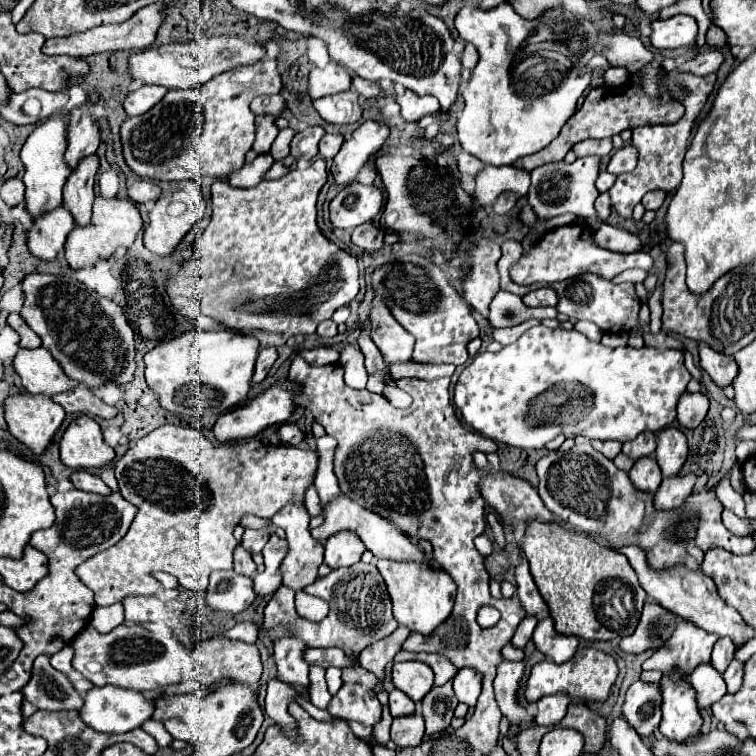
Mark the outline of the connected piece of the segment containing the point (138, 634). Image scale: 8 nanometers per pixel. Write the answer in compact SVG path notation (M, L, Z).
M122 624L108 634L98 634L92 626L86 626L86 630L74 638L72 648L74 670L94 686L112 684L126 690L152 692L166 684L180 682L184 666L190 666L190 652L174 636L154 634L136 624Z

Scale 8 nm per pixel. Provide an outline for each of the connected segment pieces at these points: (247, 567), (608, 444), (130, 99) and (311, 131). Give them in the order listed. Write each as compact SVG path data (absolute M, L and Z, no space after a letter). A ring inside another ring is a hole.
M236 546L236 550L234 550L234 572L244 574L248 578L256 576L256 564L254 564L250 552L242 550L242 546Z
M592 440L592 446L598 450L598 452L602 452L606 458L614 458L618 452L620 452L620 448L622 448L622 444L620 442L616 442L616 440Z
M142 86L130 92L124 100L124 110L128 116L140 116L158 104L168 90L164 86Z
M308 126L304 132L298 132L292 142L298 142L296 154L300 160L310 162L318 154L318 142L324 136L324 130L320 126Z

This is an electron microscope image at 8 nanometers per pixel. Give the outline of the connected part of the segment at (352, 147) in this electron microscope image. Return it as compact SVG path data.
M366 120L358 130L354 130L354 134L344 142L344 146L332 162L330 172L334 176L334 182L340 186L354 182L360 168L372 154L376 154L382 148L386 138L388 126L372 120Z

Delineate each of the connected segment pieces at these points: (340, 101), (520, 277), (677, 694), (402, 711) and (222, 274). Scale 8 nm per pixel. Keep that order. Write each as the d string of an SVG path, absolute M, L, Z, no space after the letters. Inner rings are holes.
M344 92L336 94L330 98L320 98L314 100L314 108L322 116L324 122L328 124L352 124L360 120L362 108L358 104L358 94L356 92Z
M570 224L570 226L562 226L562 228L554 228L548 230L530 250L530 254L522 256L520 262L510 270L510 278L516 284L554 284L558 280L566 280L572 276L578 276L584 273L594 273L612 280L622 270L628 268L642 268L646 272L650 272L654 260L650 254L638 250L638 252L630 252L624 254L620 252L612 252L603 248L594 246L592 242L592 232L588 230L588 226L580 226L580 224Z
M662 678L662 722L660 732L672 742L688 742L702 734L702 716L696 706L694 688L678 678Z
M392 690L390 692L390 712L392 716L406 716L414 712L414 702L400 690Z
M318 158L316 162L312 162L308 168L304 170L290 170L286 176L278 178L278 180L266 180L266 182L260 182L258 186L254 188L234 188L230 186L228 182L214 182L212 186L212 220L210 224L206 226L206 230L198 236L198 240L194 242L192 246L192 260L190 262L184 262L184 268L176 274L172 274L168 278L168 296L170 300L174 302L176 296L184 296L184 298L190 298L198 304L200 312L204 316L210 316L210 318L216 318L220 320L224 326L228 328L234 328L234 330L266 330L266 332L280 332L280 334L290 334L290 336L296 336L296 334L314 334L316 332L316 326L318 322L322 320L328 320L336 308L348 304L354 300L354 296L358 294L358 262L354 256L350 256L348 252L340 250L336 244L328 242L318 224L316 224L316 196L320 192L320 188L324 186L326 182L326 162L322 158Z

